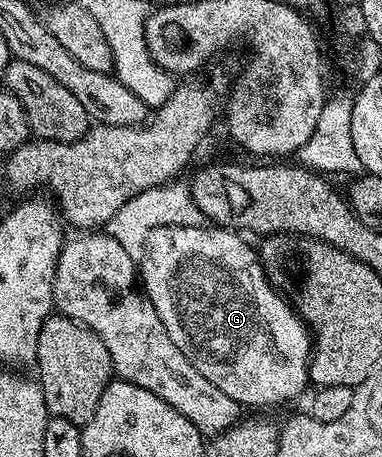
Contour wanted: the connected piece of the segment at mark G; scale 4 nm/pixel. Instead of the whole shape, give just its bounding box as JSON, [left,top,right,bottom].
[139,226,311,408]

